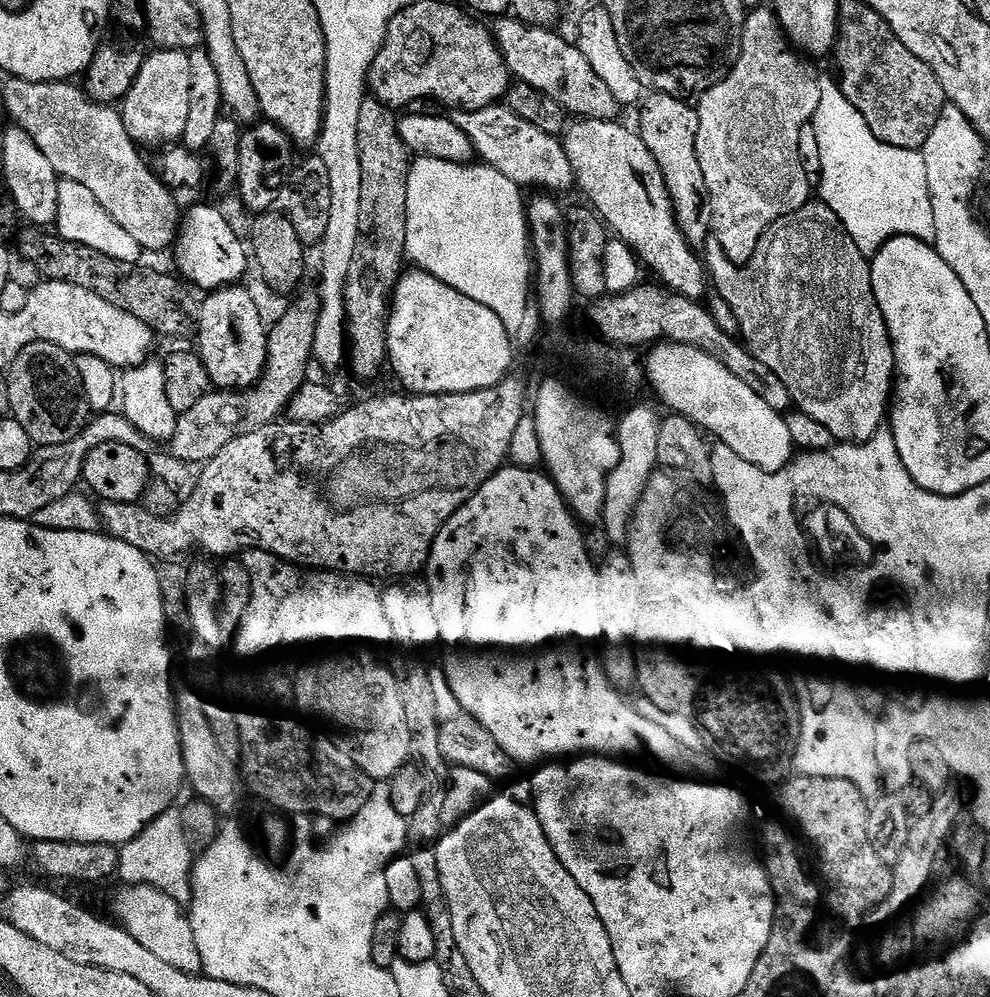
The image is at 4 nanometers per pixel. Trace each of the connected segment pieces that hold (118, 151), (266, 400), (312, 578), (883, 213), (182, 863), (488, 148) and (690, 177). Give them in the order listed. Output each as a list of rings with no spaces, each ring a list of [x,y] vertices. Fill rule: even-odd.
[[[9,77],[2,90],[4,106],[17,127],[26,130],[34,144],[49,159],[50,166],[61,179],[76,181],[90,194],[104,210],[125,230],[143,251],[158,252],[175,243],[179,232],[182,210],[174,198],[175,193],[140,156],[139,147],[126,130],[123,115],[113,106],[99,104],[89,99],[81,87],[71,81],[54,83],[30,82],[28,79]]]
[[[301,291],[296,301],[280,316],[268,333],[268,357],[258,383],[243,390],[212,390],[190,410],[176,417],[176,429],[170,441],[172,456],[184,464],[203,466],[214,459],[222,446],[230,446],[234,438],[250,434],[267,424],[277,423],[287,409],[290,398],[306,382],[308,363],[313,363],[314,330],[320,313],[319,291]]]
[[[250,548],[243,553],[242,559],[246,570],[250,574],[250,606],[246,606],[243,616],[239,617],[240,629],[236,632],[236,656],[240,660],[260,660],[263,656],[272,656],[275,652],[284,652],[287,648],[300,648],[303,644],[320,644],[323,640],[361,640],[364,644],[388,644],[392,640],[392,620],[384,609],[384,600],[376,593],[376,588],[371,584],[371,579],[361,578],[356,574],[349,574],[343,570],[317,570],[307,566],[292,563],[267,552],[261,548]]]
[[[821,79],[822,102],[812,117],[814,134],[818,134],[818,150],[822,154],[822,174],[818,181],[818,196],[823,203],[838,214],[842,226],[854,238],[854,246],[866,257],[875,256],[884,243],[896,236],[916,236],[919,240],[932,242],[935,238],[934,209],[931,206],[930,187],[926,176],[923,151],[899,148],[879,140],[866,126],[866,118],[842,94],[835,79]]]
[[[169,810],[163,812],[154,822],[150,822],[129,844],[120,848],[120,871],[119,879],[124,879],[125,885],[131,886],[141,884],[150,888],[156,888],[162,894],[168,894],[181,906],[188,906],[192,903],[192,865],[194,863],[194,854],[186,842],[186,834],[182,834],[182,818],[179,811]]]
[[[507,106],[456,110],[450,119],[470,138],[475,155],[490,168],[496,168],[515,184],[560,194],[563,188],[573,187],[574,177],[570,158],[566,158],[563,143],[557,137],[530,126]]]
[[[652,92],[643,97],[639,105],[638,131],[646,150],[654,154],[666,178],[666,190],[672,199],[672,209],[680,229],[691,244],[703,246],[712,235],[712,208],[708,205],[706,174],[698,162],[698,114],[687,100],[679,100],[670,94]]]

